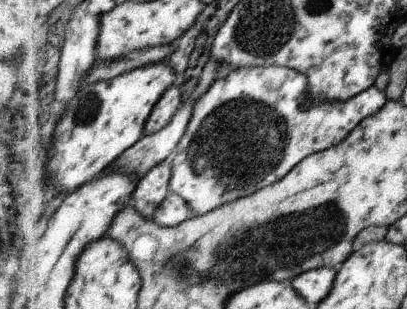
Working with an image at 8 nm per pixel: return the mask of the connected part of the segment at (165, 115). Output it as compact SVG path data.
M180 84L171 87L155 107L146 126L146 134L154 135L171 124L175 115L182 109L184 94Z

